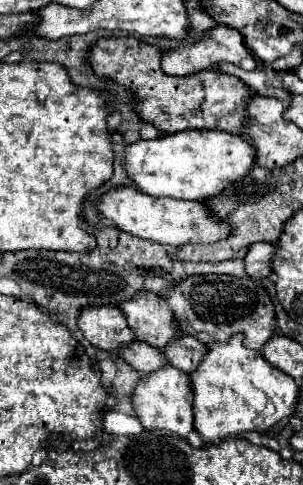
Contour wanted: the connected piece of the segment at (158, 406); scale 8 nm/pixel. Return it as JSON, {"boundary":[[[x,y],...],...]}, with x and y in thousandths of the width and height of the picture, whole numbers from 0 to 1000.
{"boundary":[[[548,755],[521,767],[502,767],[488,775],[475,775],[455,796],[442,800],[436,812],[436,829],[442,829],[442,845],[455,849],[455,866],[469,870],[469,878],[482,887],[508,887],[508,882],[541,882],[541,887],[568,887],[587,899],[620,899],[640,887],[640,800],[634,800],[634,784],[620,779],[614,767],[574,759],[574,755]]]}

